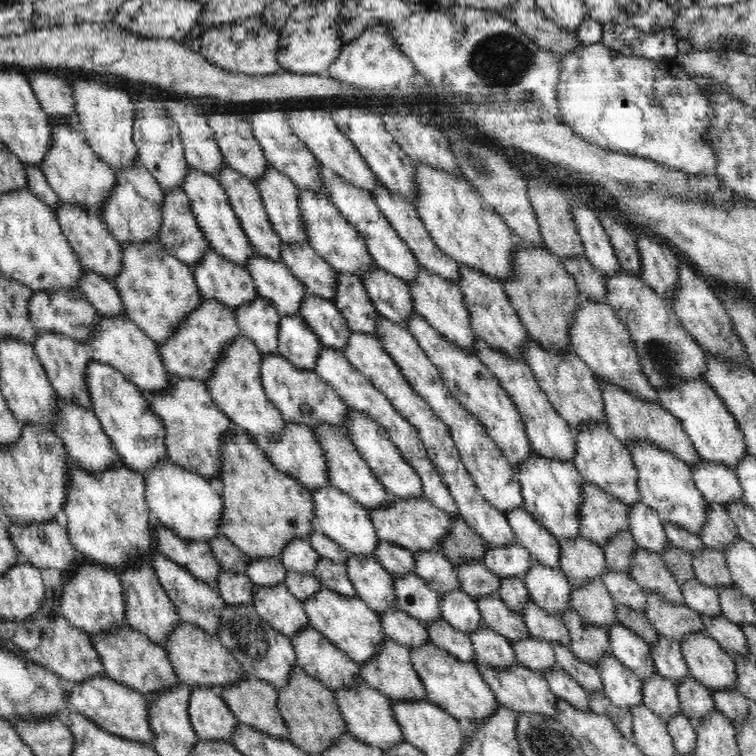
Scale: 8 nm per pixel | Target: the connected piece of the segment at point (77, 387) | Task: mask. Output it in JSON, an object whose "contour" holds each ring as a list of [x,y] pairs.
{"contour":[[[39,331],[33,347],[59,398],[67,403],[71,402],[92,409],[92,397],[88,393],[88,383],[84,380],[84,370],[92,359],[87,346],[64,334]]]}

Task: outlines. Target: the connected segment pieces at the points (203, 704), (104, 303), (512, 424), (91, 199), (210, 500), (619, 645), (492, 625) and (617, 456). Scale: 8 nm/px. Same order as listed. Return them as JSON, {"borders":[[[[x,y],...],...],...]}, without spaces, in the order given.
{"borders":[[[[207,686],[192,687],[188,714],[199,740],[229,742],[239,724],[217,690]]],[[[84,270],[78,280],[78,288],[82,290],[88,302],[103,316],[125,316],[121,295],[111,280],[91,270]]],[[[416,312],[408,318],[406,328],[414,335],[427,357],[436,365],[450,394],[454,395],[458,402],[484,425],[488,435],[503,452],[508,462],[514,468],[520,462],[524,462],[533,452],[528,435],[526,435],[526,425],[520,416],[520,411],[516,409],[516,405],[490,369],[476,354],[452,344]]],[[[53,116],[50,121],[52,121],[52,146],[46,159],[41,163],[40,170],[61,201],[78,204],[86,208],[88,214],[102,216],[104,200],[116,186],[114,169],[92,151],[83,132],[77,126],[57,122]]],[[[164,460],[146,472],[145,499],[160,524],[172,529],[182,539],[209,542],[221,533],[224,502],[220,490],[213,487],[204,476],[170,460]]],[[[622,623],[608,626],[611,654],[640,679],[648,680],[657,673],[651,646]]],[[[498,593],[480,596],[476,603],[482,613],[482,621],[490,631],[504,636],[510,643],[531,636],[522,614],[512,610]]],[[[584,422],[584,426],[575,432],[576,456],[572,462],[587,482],[612,494],[628,507],[636,505],[642,499],[638,489],[638,469],[632,461],[632,455],[623,441],[618,440],[609,430],[606,422]]]]}

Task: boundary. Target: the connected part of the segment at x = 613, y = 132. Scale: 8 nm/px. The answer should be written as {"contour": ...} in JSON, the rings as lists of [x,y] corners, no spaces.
{"contour":[[[598,42],[592,45],[582,45],[582,48],[570,52],[570,54],[559,55],[561,71],[560,84],[557,88],[559,109],[561,112],[561,120],[566,123],[576,135],[583,138],[585,141],[600,146],[600,148],[616,152],[636,156],[639,158],[649,159],[660,165],[667,166],[675,170],[682,170],[690,174],[698,174],[706,169],[716,168],[718,164],[718,155],[712,149],[711,144],[705,138],[705,130],[709,127],[710,121],[713,119],[715,112],[713,111],[713,103],[711,99],[706,98],[704,88],[698,86],[689,74],[683,69],[683,66],[672,60],[648,60],[631,55],[624,55],[622,52],[617,52],[605,46],[603,42]]]}

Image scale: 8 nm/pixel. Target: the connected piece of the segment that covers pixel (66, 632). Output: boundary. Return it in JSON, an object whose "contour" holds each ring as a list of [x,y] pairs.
{"contour":[[[58,616],[52,622],[52,634],[44,632],[42,642],[36,650],[24,651],[25,658],[38,662],[39,666],[53,672],[63,680],[70,682],[84,682],[86,678],[105,674],[104,663],[100,660],[100,655],[94,649],[90,636],[82,629],[72,627],[67,618]]]}

